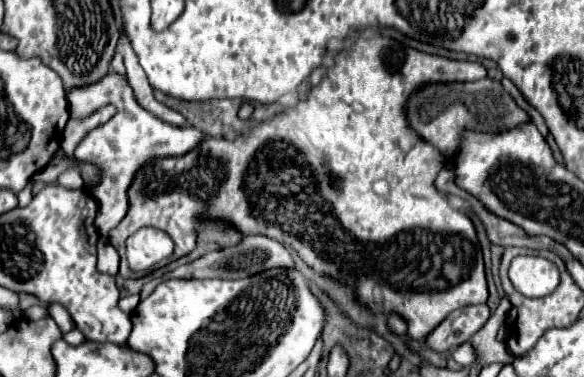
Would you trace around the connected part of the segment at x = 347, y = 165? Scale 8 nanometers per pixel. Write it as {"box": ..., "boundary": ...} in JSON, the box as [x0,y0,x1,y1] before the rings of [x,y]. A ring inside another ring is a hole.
{"box":[109,36,489,344],"boundary":[[[379,36],[375,40],[365,40],[365,38],[353,40],[351,50],[347,54],[341,52],[337,56],[335,68],[329,70],[329,76],[323,78],[323,82],[319,86],[313,86],[311,88],[309,98],[305,102],[297,102],[295,108],[291,108],[291,110],[287,110],[283,114],[277,114],[269,122],[263,122],[263,124],[255,126],[251,132],[241,134],[235,140],[215,140],[215,138],[207,138],[197,150],[193,150],[193,152],[189,152],[189,154],[185,154],[181,158],[165,158],[161,162],[155,160],[155,162],[143,166],[139,170],[139,174],[135,176],[133,186],[129,188],[129,200],[131,200],[129,212],[119,222],[119,226],[115,226],[111,230],[111,234],[109,234],[109,242],[121,254],[119,274],[123,278],[141,278],[141,274],[135,274],[135,272],[129,270],[127,256],[125,256],[125,240],[131,234],[135,234],[139,228],[143,228],[143,226],[155,226],[159,230],[165,230],[173,238],[173,242],[175,242],[175,252],[167,260],[167,262],[173,262],[173,260],[179,260],[181,256],[187,256],[195,248],[195,230],[193,230],[195,216],[199,216],[199,218],[227,220],[227,222],[233,222],[233,226],[237,226],[245,236],[249,236],[249,234],[263,234],[263,236],[269,236],[273,240],[279,240],[279,242],[285,242],[285,244],[293,246],[299,252],[299,256],[309,266],[313,266],[317,272],[331,274],[331,276],[335,276],[339,280],[345,280],[345,282],[353,284],[357,288],[357,294],[359,294],[361,302],[365,302],[367,306],[371,306],[375,312],[397,312],[397,314],[401,314],[409,322],[409,330],[407,330],[409,338],[411,340],[417,340],[419,344],[425,344],[427,334],[439,322],[443,322],[443,318],[447,318],[453,310],[459,310],[459,308],[465,308],[465,306],[471,306],[471,304],[485,304],[487,298],[489,298],[489,290],[487,290],[487,278],[485,278],[483,252],[481,252],[481,244],[477,240],[477,232],[475,232],[475,226],[473,226],[471,218],[465,212],[455,210],[449,204],[447,196],[441,194],[437,190],[437,186],[435,186],[435,178],[437,178],[439,170],[445,166],[445,156],[439,150],[435,150],[435,146],[431,146],[425,138],[419,138],[417,134],[411,134],[411,126],[407,126],[407,114],[403,114],[403,102],[407,102],[407,94],[413,94],[415,90],[419,90],[419,86],[423,86],[427,82],[455,82],[455,80],[457,82],[473,82],[473,80],[481,80],[485,76],[487,76],[487,70],[479,62],[457,62],[457,60],[447,60],[447,58],[439,58],[439,56],[429,56],[429,54],[417,52],[413,48],[397,46],[397,42],[393,42],[393,40],[385,38],[385,36]],[[309,170],[311,170],[311,178],[315,182],[315,188],[317,188],[317,194],[319,196],[309,196]],[[381,178],[389,180],[389,184],[393,186],[393,192],[387,198],[379,198],[371,190],[371,184],[375,180],[381,180]],[[339,226],[351,238],[355,238],[361,244],[349,244],[349,238],[339,238]]]}

